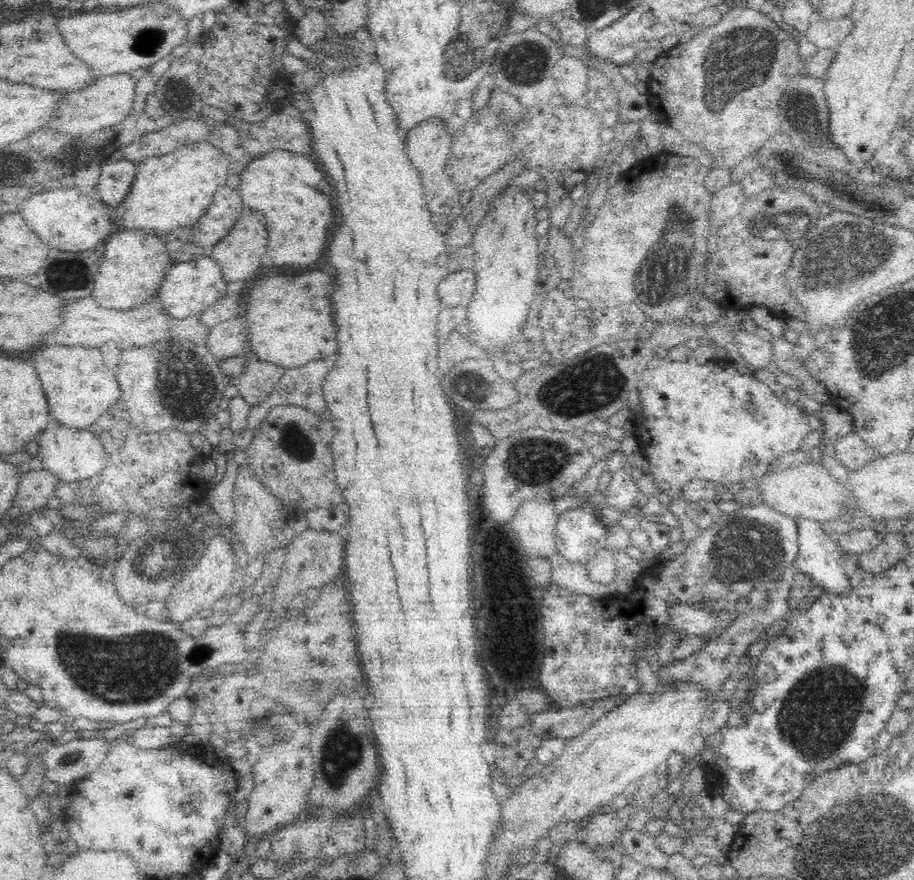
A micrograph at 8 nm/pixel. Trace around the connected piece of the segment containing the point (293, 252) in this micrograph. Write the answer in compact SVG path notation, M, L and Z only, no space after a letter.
M276 149L254 156L254 162L248 164L248 168L240 174L240 194L244 204L266 214L270 242L266 260L271 264L274 258L278 266L308 268L324 254L322 246L326 246L330 228L336 220L332 200L334 190L314 164L317 164L314 158Z

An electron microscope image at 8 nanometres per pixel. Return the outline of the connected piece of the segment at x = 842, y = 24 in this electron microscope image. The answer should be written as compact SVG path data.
M844 15L837 19L813 19L804 32L818 50L836 48L854 30L854 19Z

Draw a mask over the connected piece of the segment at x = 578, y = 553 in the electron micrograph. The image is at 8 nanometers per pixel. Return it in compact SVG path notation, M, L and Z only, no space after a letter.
M592 508L567 509L558 517L556 550L572 564L584 565L605 548L606 532Z

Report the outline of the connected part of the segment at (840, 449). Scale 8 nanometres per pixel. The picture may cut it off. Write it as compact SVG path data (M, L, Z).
M854 432L846 434L844 438L838 438L833 444L836 458L848 470L858 470L866 466L866 462L870 462L871 458L874 458L872 447Z

